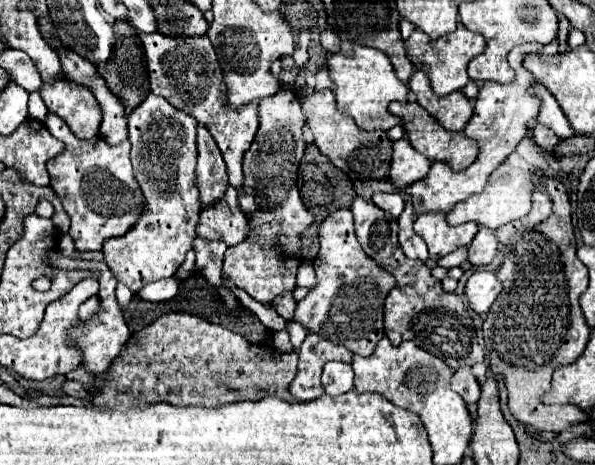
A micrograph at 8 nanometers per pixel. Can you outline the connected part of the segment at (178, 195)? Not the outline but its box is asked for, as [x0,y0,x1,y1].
[103,94,201,292]

